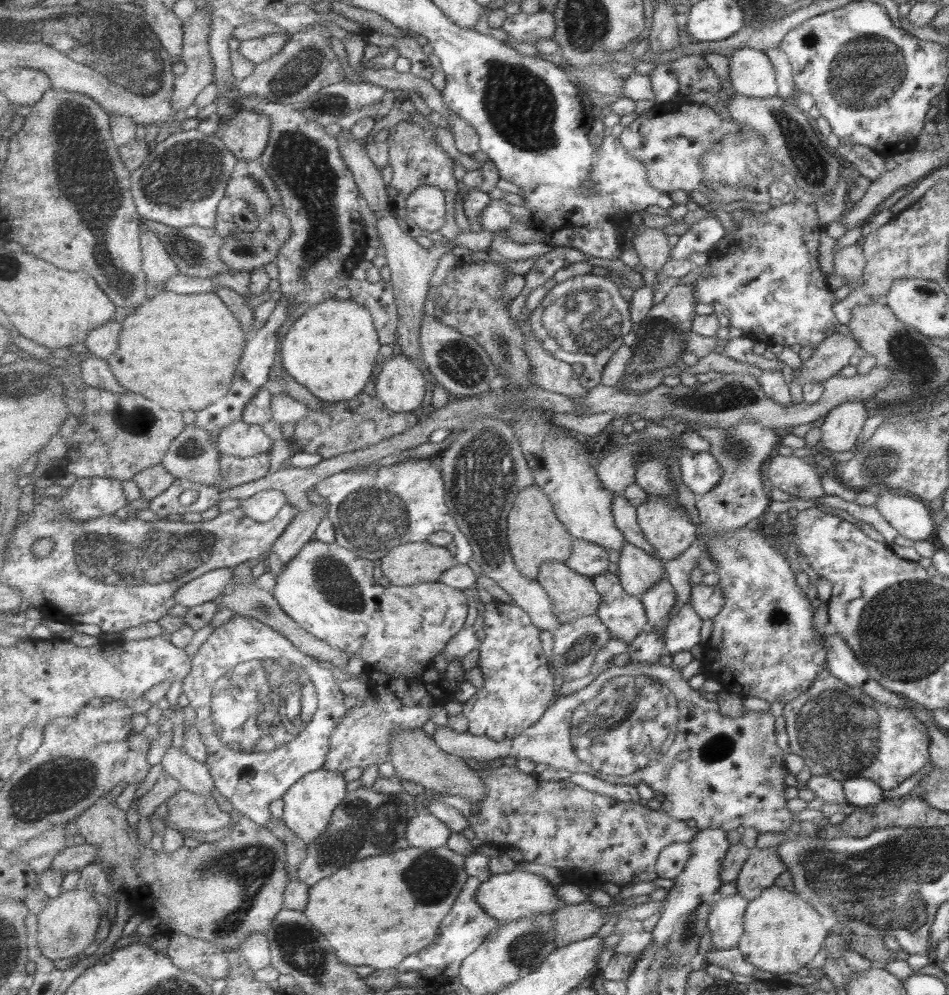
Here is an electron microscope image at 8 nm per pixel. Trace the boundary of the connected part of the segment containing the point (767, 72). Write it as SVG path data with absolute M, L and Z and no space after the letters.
M745 47L730 59L730 79L738 94L761 98L776 96L774 72L763 51Z

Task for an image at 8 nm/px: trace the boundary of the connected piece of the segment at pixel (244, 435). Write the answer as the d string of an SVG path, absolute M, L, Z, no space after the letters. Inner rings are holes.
M243 419L228 424L218 434L217 446L221 454L252 457L269 453L273 440L261 425L249 424Z

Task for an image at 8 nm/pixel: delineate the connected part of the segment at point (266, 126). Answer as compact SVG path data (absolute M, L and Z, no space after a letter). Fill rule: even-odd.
M245 110L241 111L231 122L220 124L215 135L224 140L224 144L238 159L256 160L268 148L272 132L272 119L268 117L268 114Z

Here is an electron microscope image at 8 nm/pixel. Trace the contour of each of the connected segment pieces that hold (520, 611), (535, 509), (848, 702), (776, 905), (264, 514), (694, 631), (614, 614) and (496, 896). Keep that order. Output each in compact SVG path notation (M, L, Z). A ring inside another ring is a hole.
M493 599L483 605L483 625L485 637L479 648L478 667L484 679L483 686L463 704L462 713L468 718L468 732L477 736L487 736L497 742L515 738L530 726L536 725L544 717L555 698L555 678L545 650L539 638L540 628L532 621L527 611L515 603L501 602Z
M533 485L521 490L508 516L508 524L508 540L516 565L526 577L536 579L544 562L557 561L566 564L572 556L575 537L564 522L561 522L552 499L541 487Z
M821 672L809 689L792 701L786 702L780 715L785 721L789 743L787 748L803 760L811 775L828 776L839 782L845 779L866 778L884 791L895 788L928 762L927 729L909 709L881 704L860 688L841 682L829 672Z
M776 885L765 888L759 898L750 901L744 916L744 931L738 950L757 970L774 976L795 973L805 967L821 951L827 934L821 910L813 910L799 895Z
M264 490L240 502L241 508L257 522L269 522L276 518L288 503L288 495L281 490Z
M692 602L682 606L679 614L672 617L666 626L665 653L672 656L701 645L703 642L701 627L704 624L705 620L701 619Z
M611 571L593 579L602 598L598 618L608 626L614 638L627 644L633 642L650 625L644 602L626 591L619 575Z
M518 868L509 874L495 874L491 880L483 882L477 894L477 902L497 920L503 923L516 921L520 918L537 918L541 913L555 912L560 908L560 896L557 886L542 876L525 872Z

